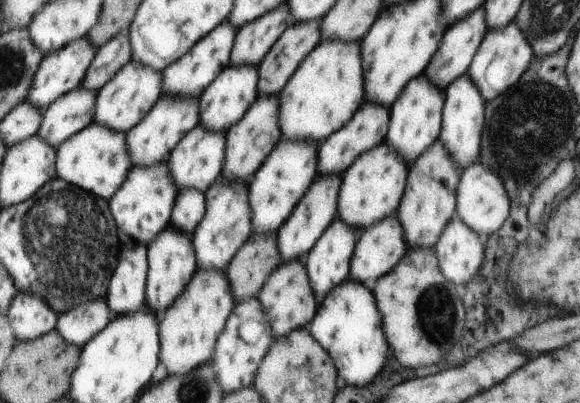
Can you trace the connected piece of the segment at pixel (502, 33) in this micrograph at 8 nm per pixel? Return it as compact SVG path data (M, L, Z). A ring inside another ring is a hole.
M511 19L506 27L491 29L490 32L486 32L465 74L471 79L471 83L474 83L475 87L478 88L483 101L491 101L522 77L527 67L530 66L533 55L534 51L530 41L523 35L523 31L519 31L515 19Z

